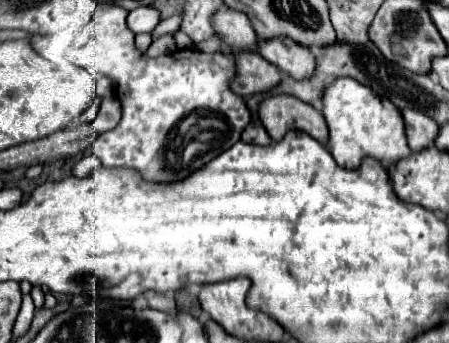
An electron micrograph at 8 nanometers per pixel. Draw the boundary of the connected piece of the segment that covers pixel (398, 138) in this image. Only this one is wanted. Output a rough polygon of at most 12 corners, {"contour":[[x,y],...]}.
{"contour":[[354,78],[322,90],[342,168],[406,158],[400,110]]}

